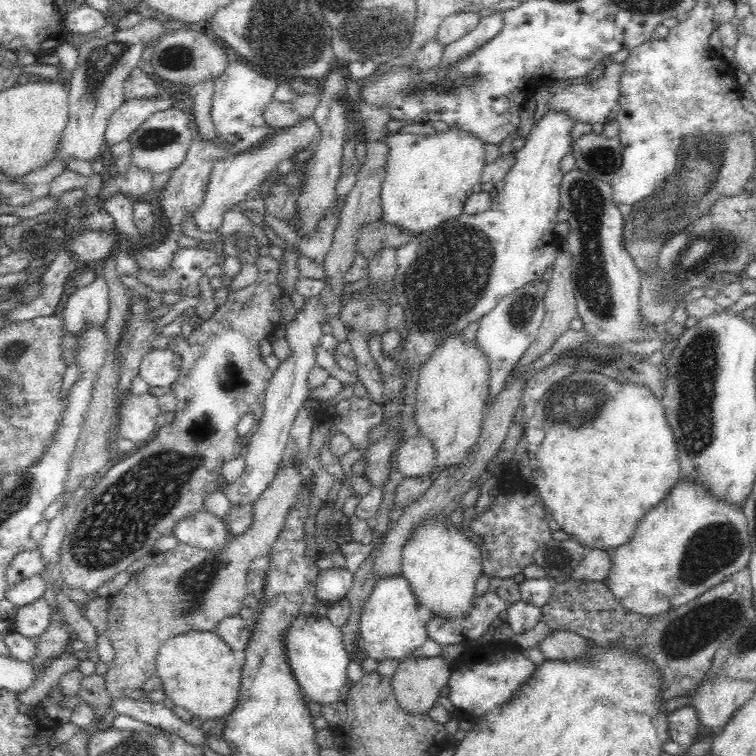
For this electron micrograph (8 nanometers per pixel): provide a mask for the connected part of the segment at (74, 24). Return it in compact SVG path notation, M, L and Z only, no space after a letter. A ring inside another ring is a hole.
M84 2L76 3L69 8L64 24L71 35L84 37L90 32L103 29L106 16Z

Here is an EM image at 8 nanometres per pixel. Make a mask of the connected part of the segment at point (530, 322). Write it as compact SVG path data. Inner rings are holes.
M530 280L520 288L516 288L514 292L500 298L496 302L496 306L480 319L480 327L476 331L475 340L490 363L488 396L486 396L486 404L484 404L484 413L489 410L498 393L504 388L504 380L506 380L508 372L513 370L528 346L536 338L545 315L546 291L547 284Z

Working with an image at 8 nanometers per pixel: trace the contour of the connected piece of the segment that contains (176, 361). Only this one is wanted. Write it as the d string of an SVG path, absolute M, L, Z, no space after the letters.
M150 350L140 364L139 375L148 386L170 389L180 374L181 359L172 350Z

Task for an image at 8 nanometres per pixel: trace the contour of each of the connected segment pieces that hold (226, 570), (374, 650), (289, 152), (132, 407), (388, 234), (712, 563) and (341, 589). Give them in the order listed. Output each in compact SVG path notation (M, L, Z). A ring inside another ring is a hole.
M298 464L285 466L284 470L274 477L268 488L253 502L252 524L246 532L230 535L226 545L216 551L200 549L178 541L173 550L158 552L154 555L152 562L144 570L134 574L126 586L107 599L108 621L105 634L114 648L114 660L107 663L104 682L110 694L118 694L126 689L142 689L150 676L154 676L156 655L169 638L194 630L213 631L224 618L240 613L244 606L244 599L249 595L246 580L252 560L269 555L272 551L276 536L284 526L286 514L296 500L300 482L303 482L303 479L298 473Z
M402 574L376 580L368 603L363 606L359 623L359 633L368 656L378 661L384 658L400 659L422 646L430 635L419 616L419 609L418 599L412 593L410 582Z
M313 117L301 119L295 126L277 128L277 132L267 137L255 148L242 151L238 155L230 155L226 160L214 163L207 184L207 191L203 194L202 206L194 214L193 222L202 232L219 230L223 222L225 212L239 202L249 198L260 188L269 176L276 170L283 169L292 162L302 150L316 148L322 140L322 128L316 125Z
M150 393L128 394L118 403L120 430L117 436L128 439L136 448L155 436L156 416L161 412L158 399Z
M370 223L362 226L359 232L359 239L357 242L358 252L362 253L368 260L384 247L394 247L408 244L416 234L409 232L409 230L400 229L396 225L389 223L384 226L377 226L377 224Z
M680 474L662 500L652 506L624 545L612 550L608 589L624 609L653 616L682 606L747 568L751 544L743 509L718 500L695 478Z
M345 568L322 570L316 584L316 597L327 605L346 600L353 582L354 574Z

